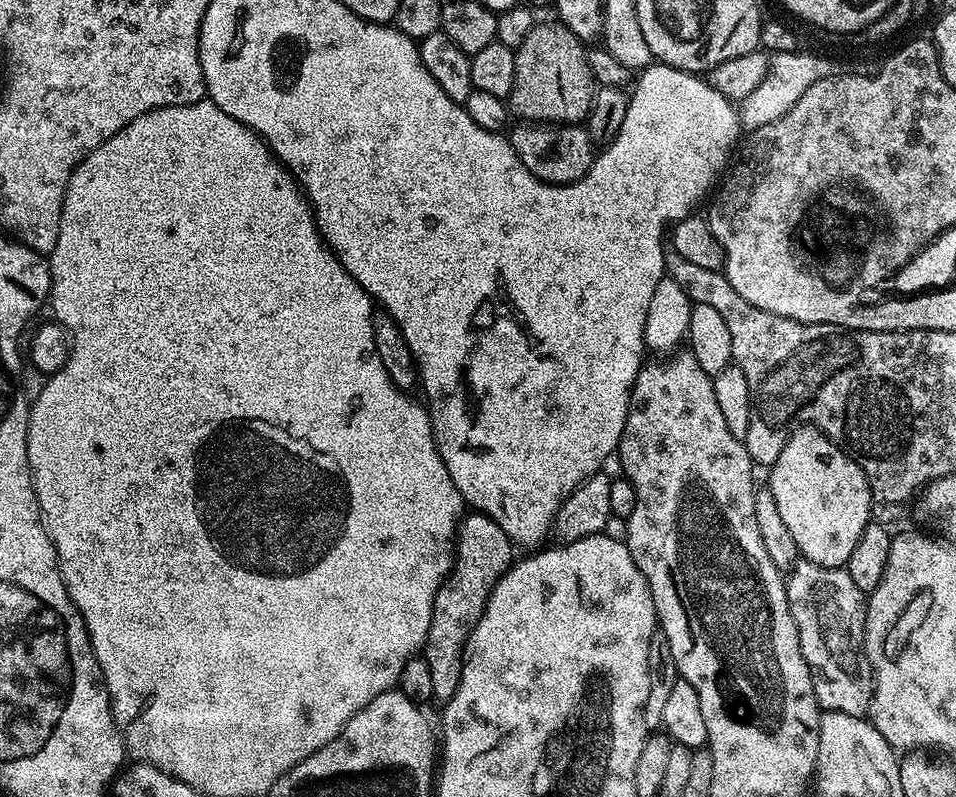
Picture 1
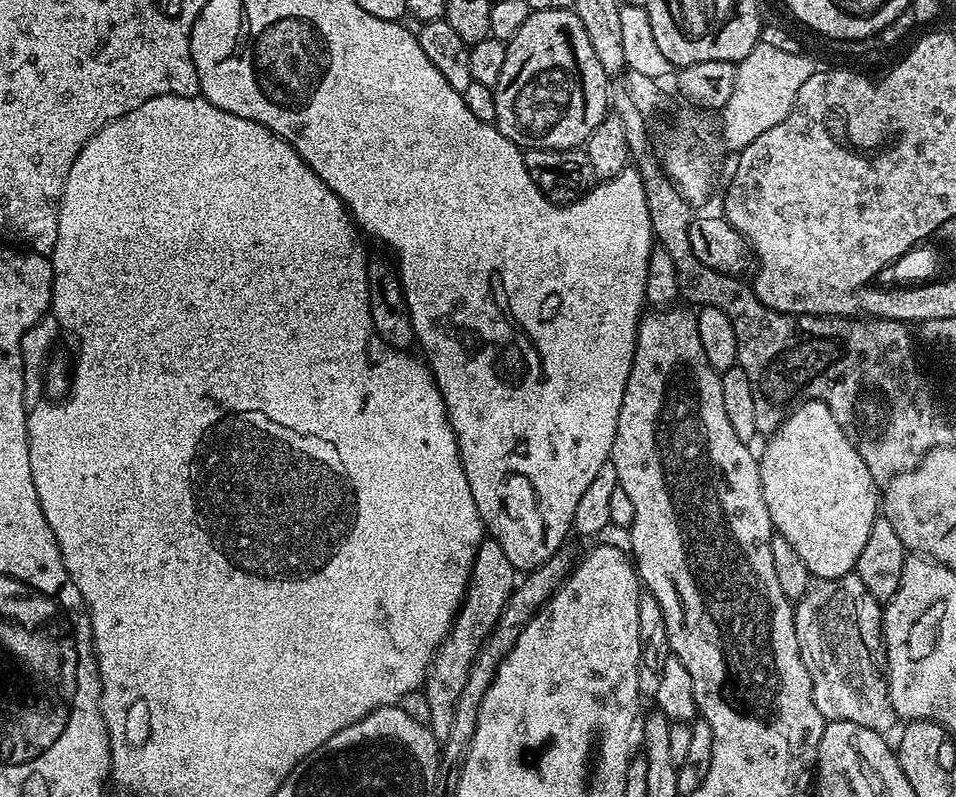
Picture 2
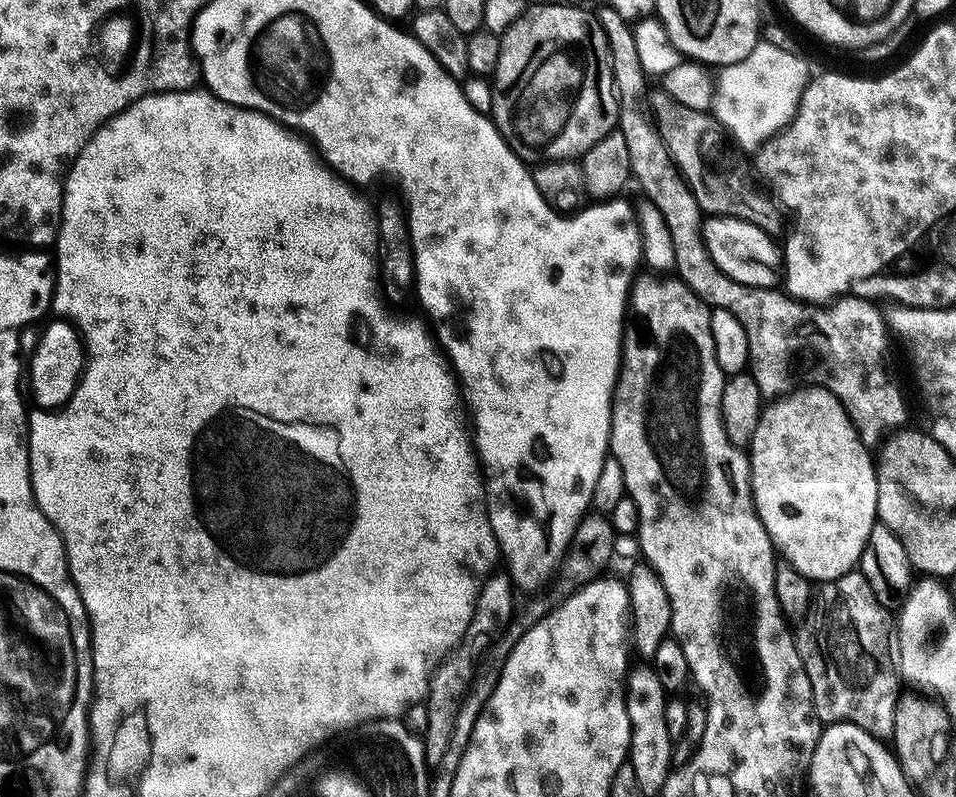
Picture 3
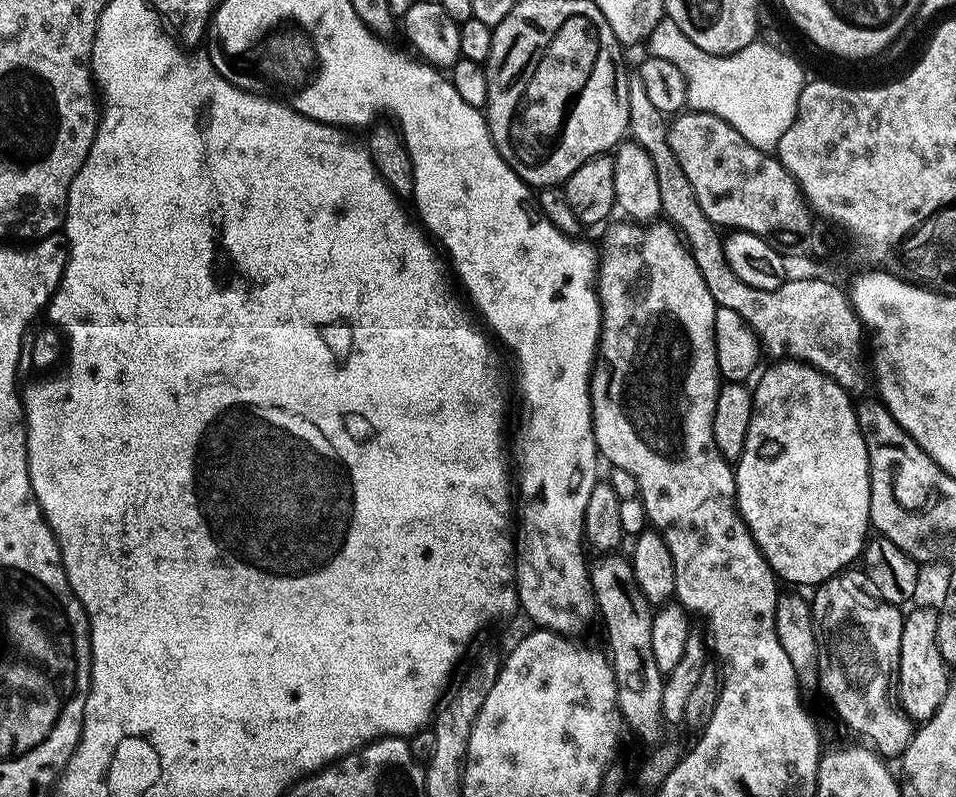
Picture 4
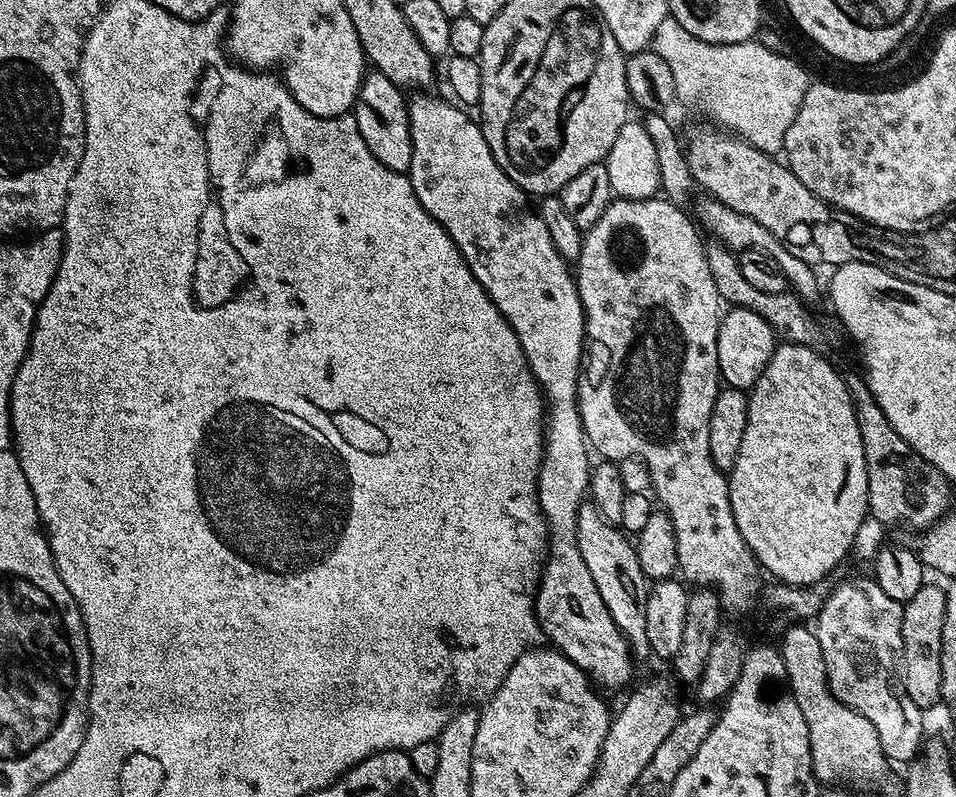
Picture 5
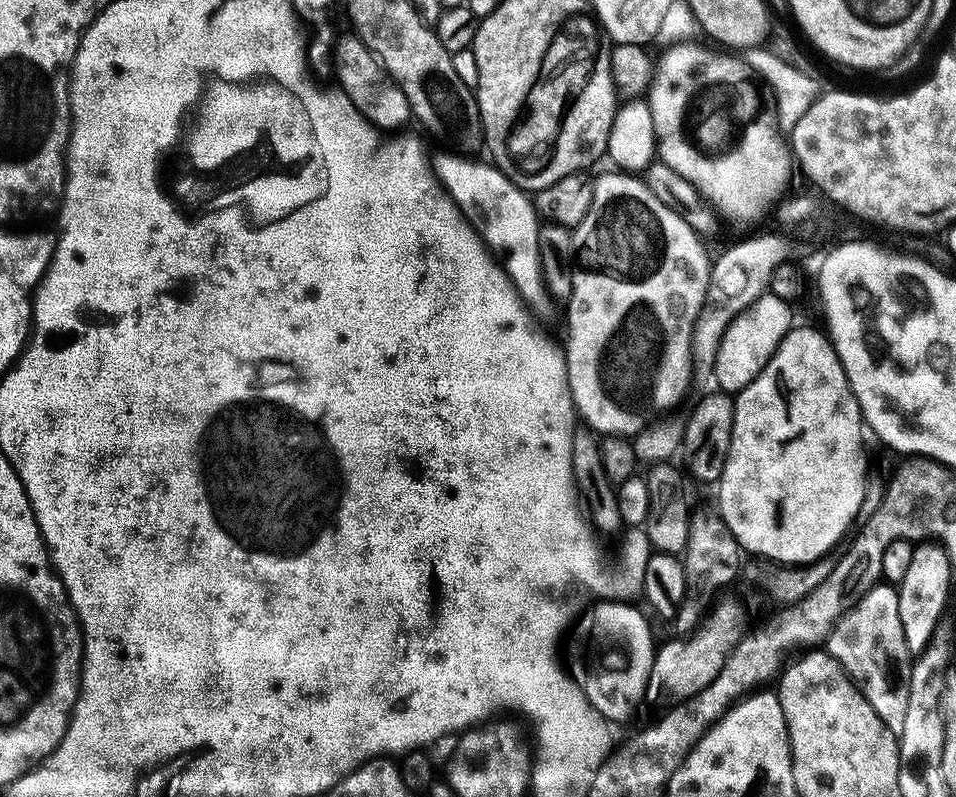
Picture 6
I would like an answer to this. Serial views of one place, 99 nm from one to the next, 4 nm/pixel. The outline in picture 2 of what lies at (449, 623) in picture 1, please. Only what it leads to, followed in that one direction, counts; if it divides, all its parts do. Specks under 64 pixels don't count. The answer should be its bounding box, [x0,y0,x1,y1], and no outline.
[422,539,517,730]

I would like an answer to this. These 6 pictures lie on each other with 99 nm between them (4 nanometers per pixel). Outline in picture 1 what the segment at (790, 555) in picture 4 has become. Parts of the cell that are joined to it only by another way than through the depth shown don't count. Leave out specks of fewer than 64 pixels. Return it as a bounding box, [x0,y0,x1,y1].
[766,426,874,568]

